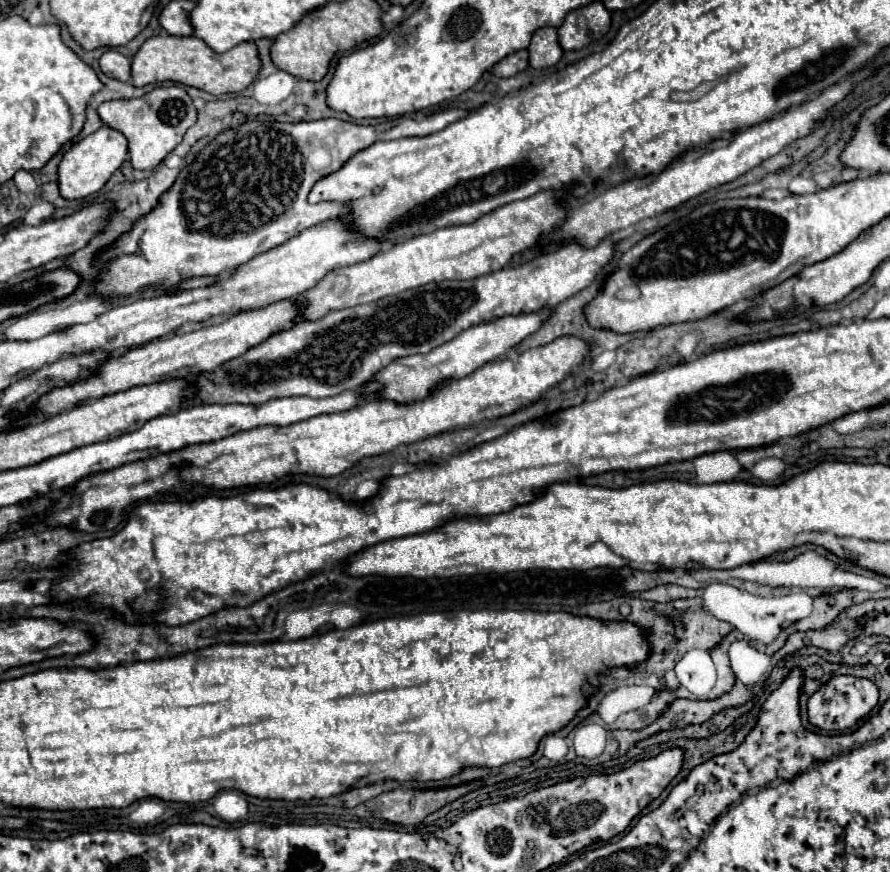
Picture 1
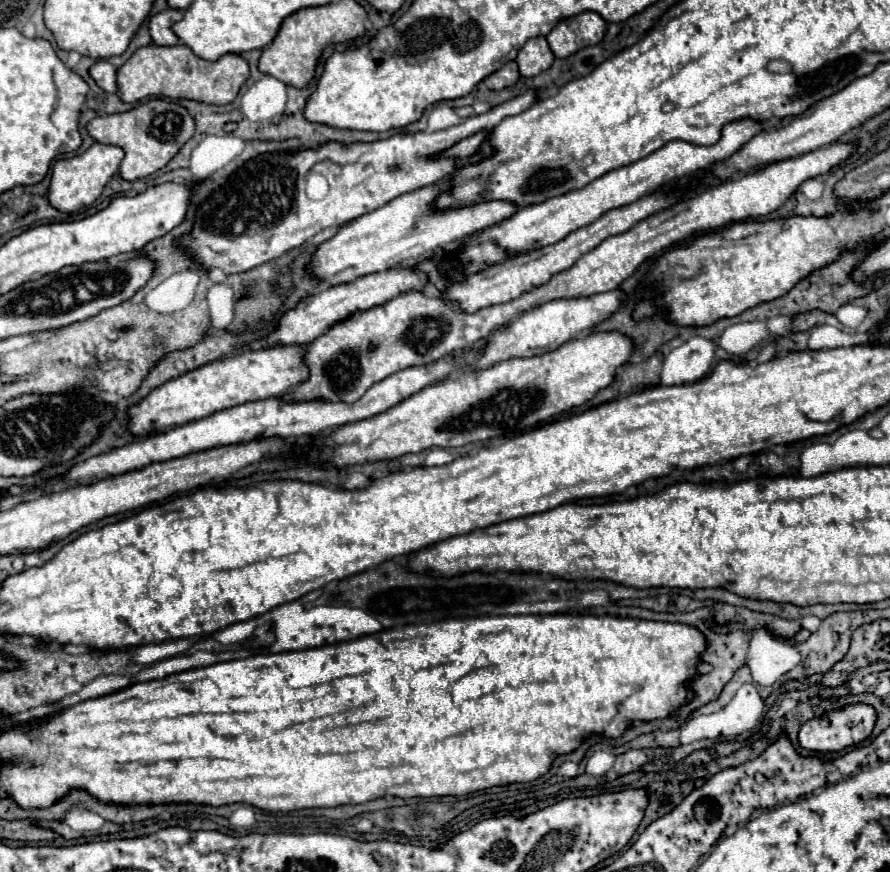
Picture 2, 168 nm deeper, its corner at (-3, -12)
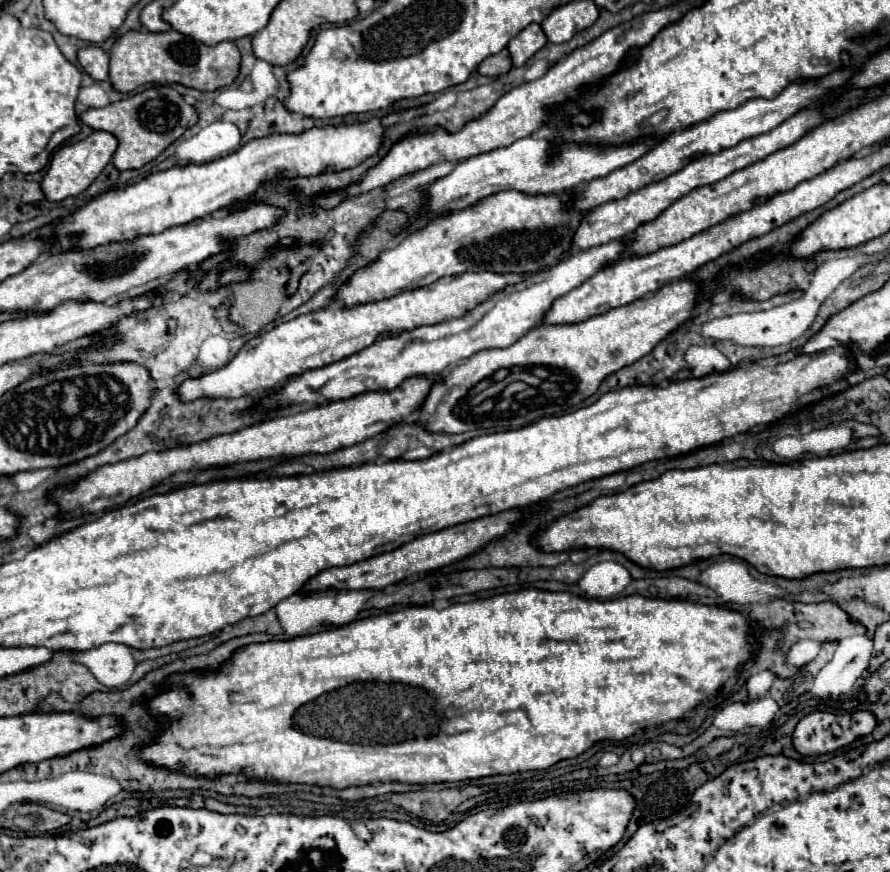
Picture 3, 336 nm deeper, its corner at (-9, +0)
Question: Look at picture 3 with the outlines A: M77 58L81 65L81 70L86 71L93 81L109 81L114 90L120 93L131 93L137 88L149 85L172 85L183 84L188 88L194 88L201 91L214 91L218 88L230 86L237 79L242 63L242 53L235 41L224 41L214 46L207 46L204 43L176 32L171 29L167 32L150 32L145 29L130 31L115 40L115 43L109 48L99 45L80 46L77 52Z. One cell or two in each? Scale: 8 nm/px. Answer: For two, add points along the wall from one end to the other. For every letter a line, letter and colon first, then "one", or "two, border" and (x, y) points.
A: two, border (108, 48), (109, 64), (109, 80)

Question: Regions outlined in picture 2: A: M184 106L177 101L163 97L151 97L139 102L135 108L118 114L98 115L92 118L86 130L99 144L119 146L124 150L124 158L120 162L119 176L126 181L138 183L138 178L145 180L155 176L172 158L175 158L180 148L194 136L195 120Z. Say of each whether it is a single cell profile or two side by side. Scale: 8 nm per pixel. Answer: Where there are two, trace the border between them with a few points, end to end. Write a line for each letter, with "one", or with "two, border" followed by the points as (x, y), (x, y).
A: one

